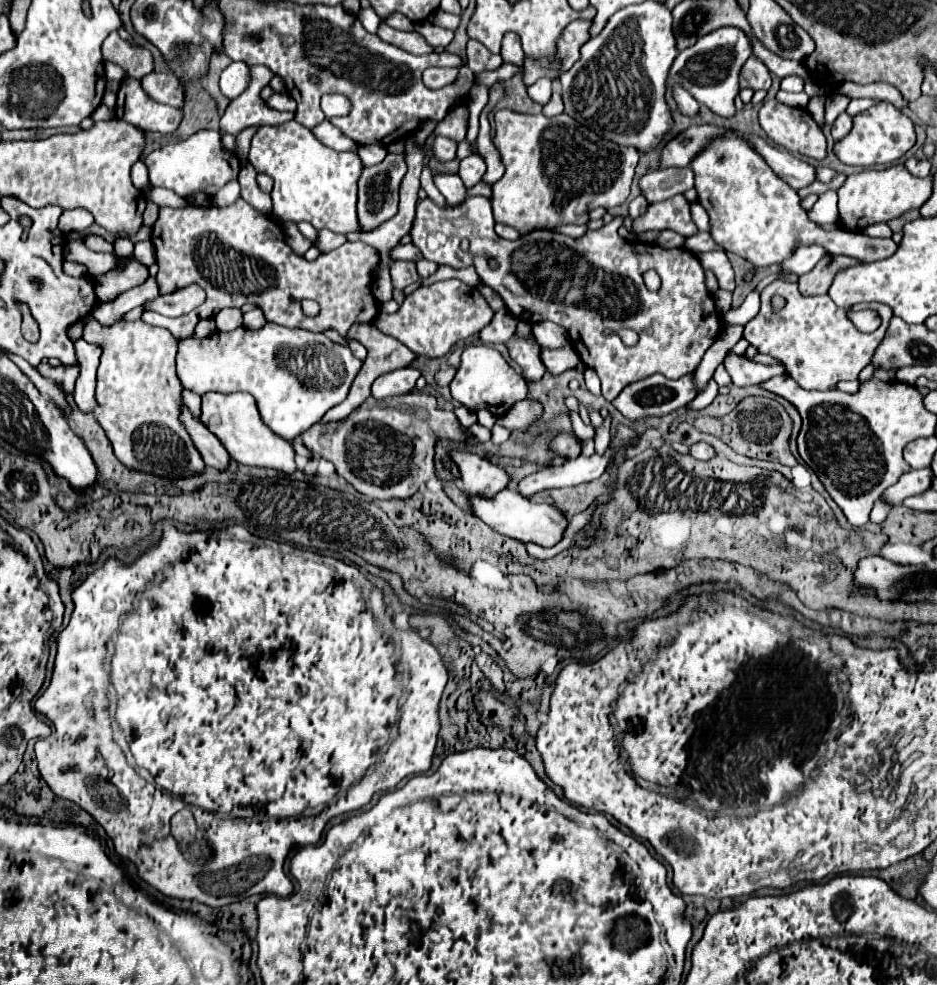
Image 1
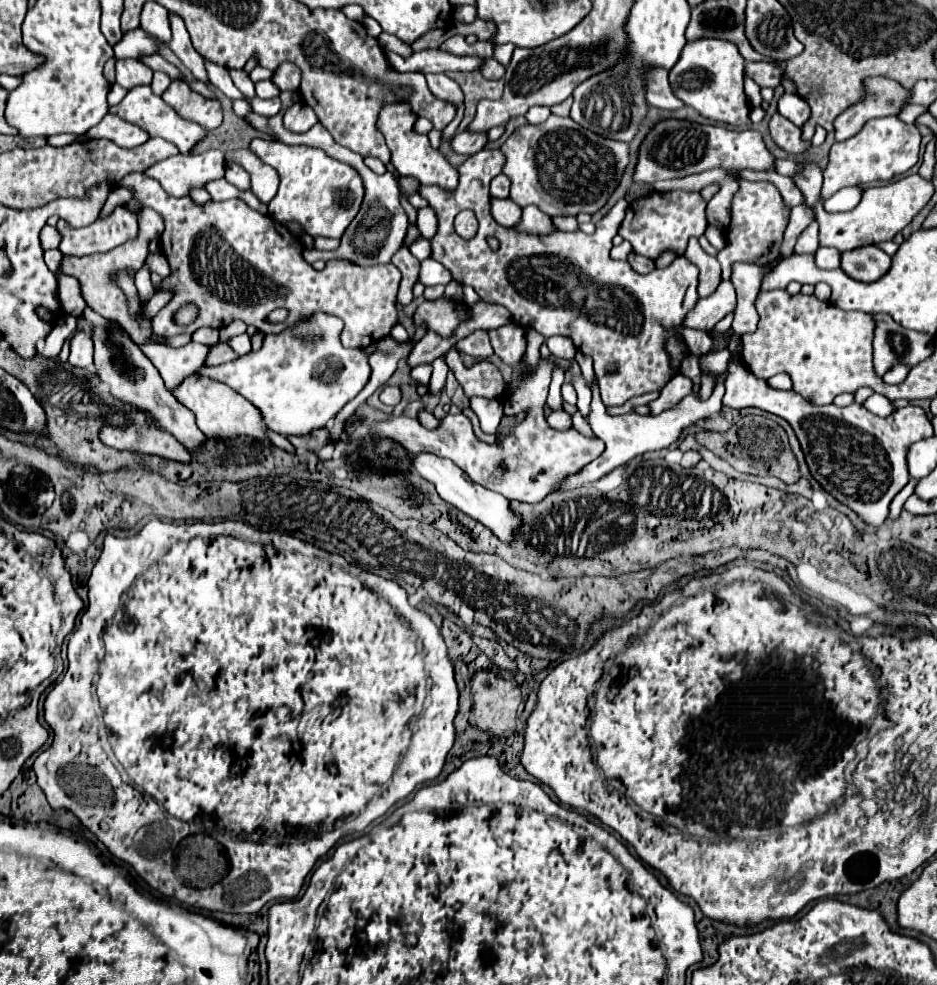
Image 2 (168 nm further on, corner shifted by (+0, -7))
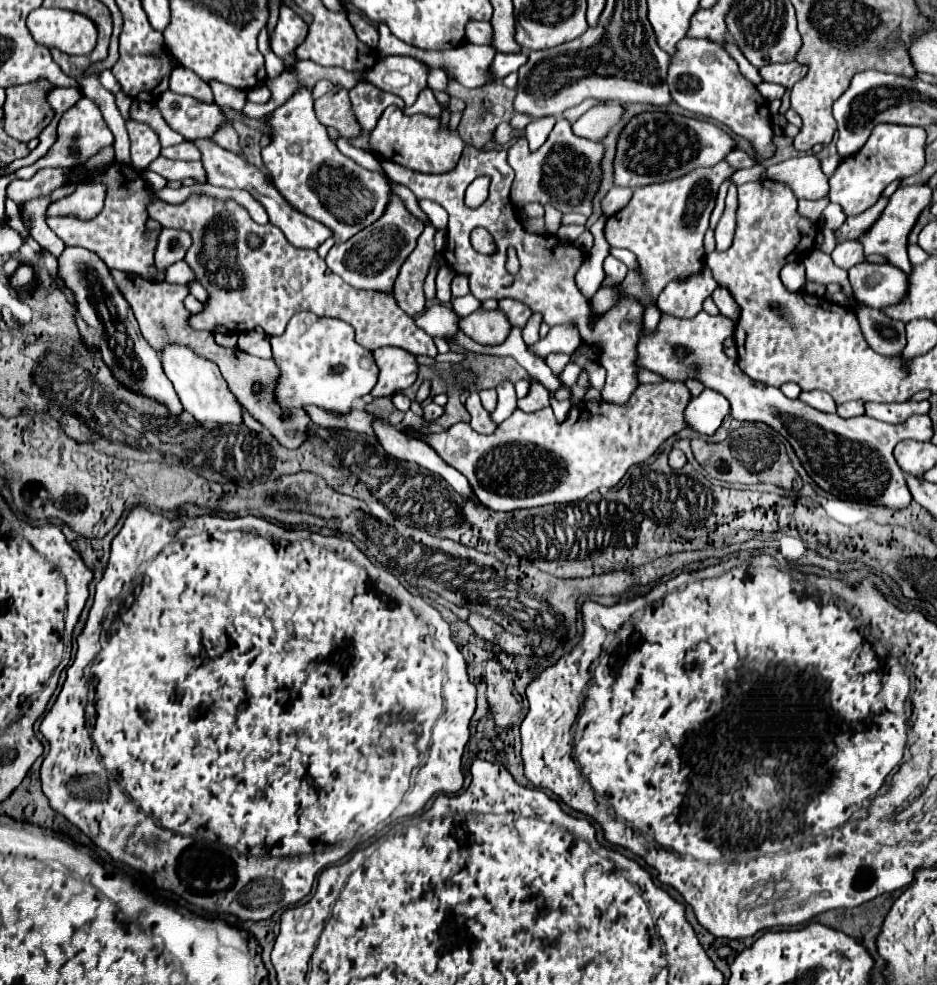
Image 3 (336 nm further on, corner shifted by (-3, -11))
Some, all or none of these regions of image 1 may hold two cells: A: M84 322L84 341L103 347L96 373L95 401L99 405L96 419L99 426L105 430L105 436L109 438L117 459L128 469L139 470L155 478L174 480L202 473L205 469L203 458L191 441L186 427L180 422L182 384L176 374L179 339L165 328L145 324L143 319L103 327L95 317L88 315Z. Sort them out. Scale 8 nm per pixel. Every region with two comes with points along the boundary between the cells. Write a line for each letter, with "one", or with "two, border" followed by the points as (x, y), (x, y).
A: one

